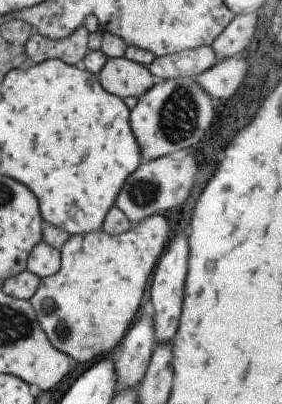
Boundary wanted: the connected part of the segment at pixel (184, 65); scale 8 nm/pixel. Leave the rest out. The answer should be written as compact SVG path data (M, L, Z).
M210 45L183 50L179 53L155 57L147 65L149 73L156 81L187 76L194 78L212 65L215 65L216 55Z

